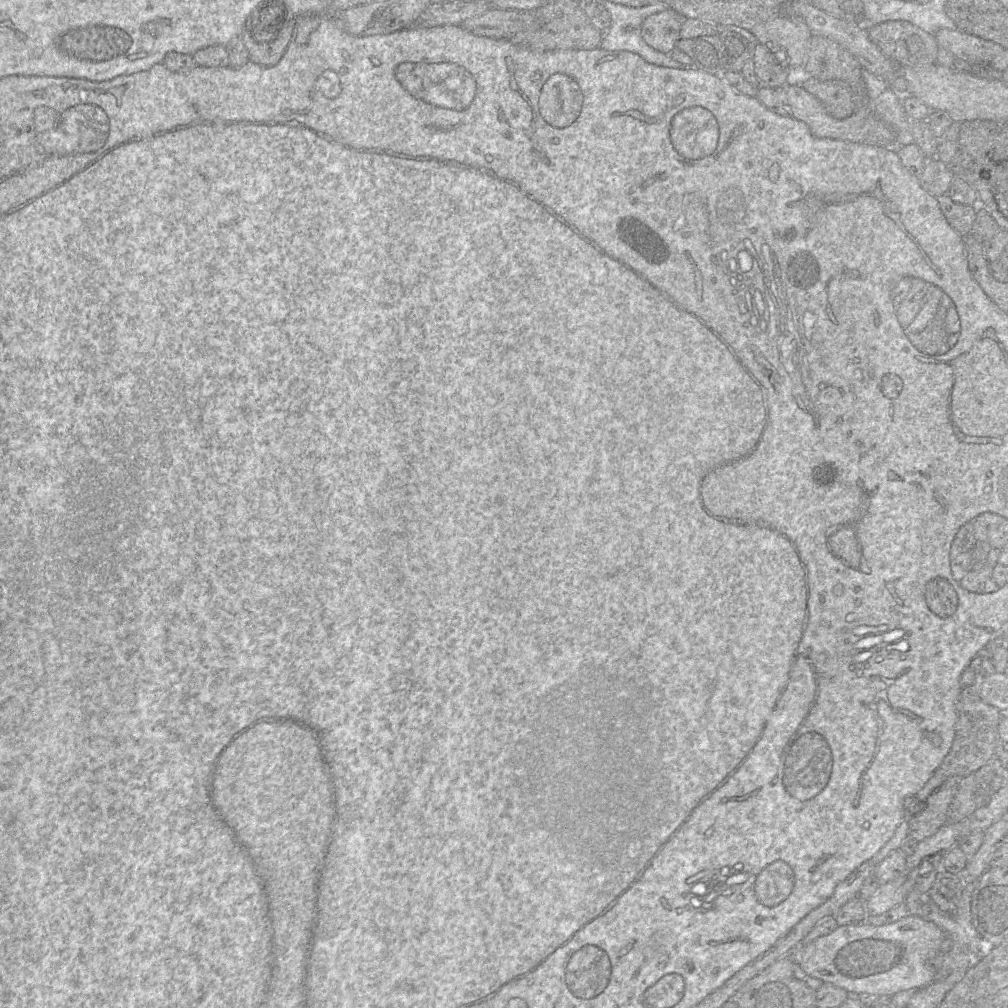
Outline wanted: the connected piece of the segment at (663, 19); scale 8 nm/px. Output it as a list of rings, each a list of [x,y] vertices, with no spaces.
[[[672,9],[652,14],[643,21],[641,36],[653,49],[669,54],[675,48],[685,19]]]

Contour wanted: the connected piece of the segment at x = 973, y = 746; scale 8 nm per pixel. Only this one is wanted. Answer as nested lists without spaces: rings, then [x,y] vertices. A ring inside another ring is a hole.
[[[976,684],[962,688],[958,701],[958,720],[955,727],[955,737],[950,752],[940,766],[947,779],[965,777],[994,759],[998,726],[1002,715],[1001,711],[985,703],[980,698]]]

